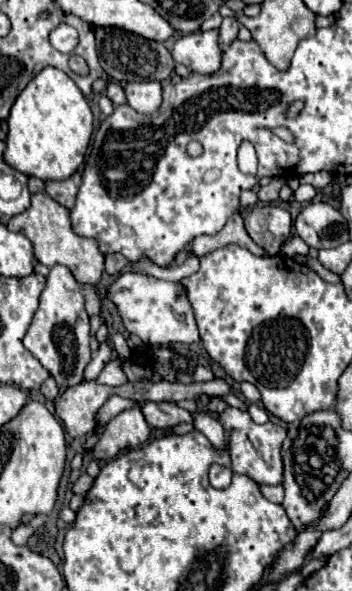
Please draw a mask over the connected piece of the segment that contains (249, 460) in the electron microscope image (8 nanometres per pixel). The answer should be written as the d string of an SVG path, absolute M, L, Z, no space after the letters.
M210 397L210 401L204 407L208 413L218 415L220 425L224 427L224 431L230 437L230 457L232 457L232 467L226 471L213 471L213 465L210 466L208 477L210 483L214 487L226 487L230 481L230 473L244 473L250 479L254 479L256 483L264 483L264 485L278 485L280 477L282 477L282 465L280 465L280 449L282 449L282 441L286 437L286 429L274 423L264 423L258 425L250 419L248 413L230 407L226 401L218 399L218 397Z

